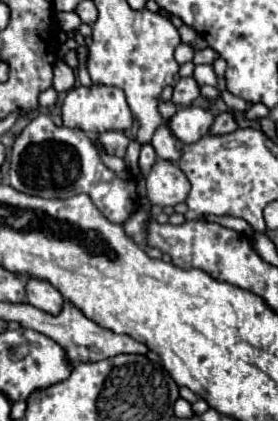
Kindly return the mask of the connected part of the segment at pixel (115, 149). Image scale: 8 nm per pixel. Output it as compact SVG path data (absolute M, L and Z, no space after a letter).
M106 131L106 133L98 135L98 139L110 155L118 155L118 157L126 155L126 147L128 147L130 139L122 131Z

